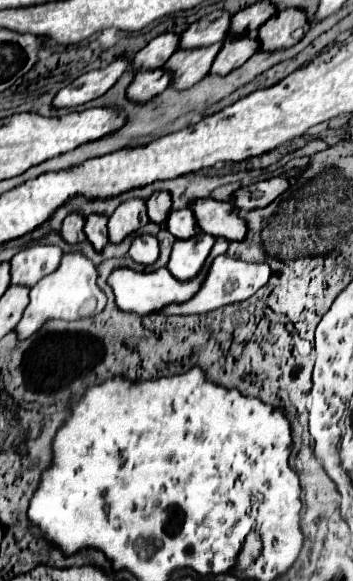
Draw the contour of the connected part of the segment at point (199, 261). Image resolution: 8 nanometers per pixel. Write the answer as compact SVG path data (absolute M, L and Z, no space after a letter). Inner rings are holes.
M202 231L190 239L176 241L168 261L168 271L176 279L192 279L202 269L214 241L216 239L212 235L206 235Z

